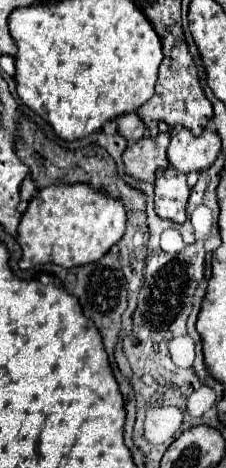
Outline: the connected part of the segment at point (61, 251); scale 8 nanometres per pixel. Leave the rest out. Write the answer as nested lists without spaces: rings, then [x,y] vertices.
[[[50,185],[40,189],[26,213],[20,219],[18,243],[22,257],[18,266],[22,270],[39,264],[56,263],[62,267],[86,265],[102,259],[112,245],[116,245],[126,229],[126,211],[120,199],[100,195],[88,185]]]

